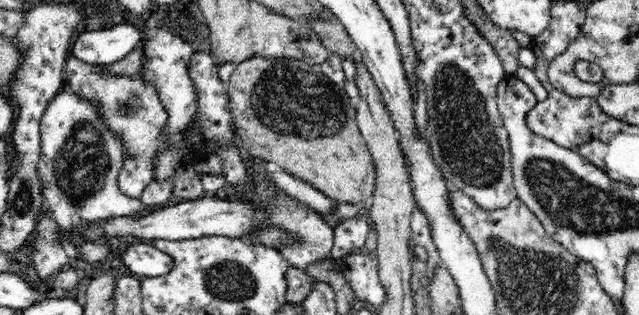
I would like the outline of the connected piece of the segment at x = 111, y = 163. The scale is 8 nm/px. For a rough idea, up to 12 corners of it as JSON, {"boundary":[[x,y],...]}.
{"boundary":[[58,93],[40,122],[45,210],[78,234],[72,264],[107,257],[80,230],[146,212],[119,189],[122,141]]}

